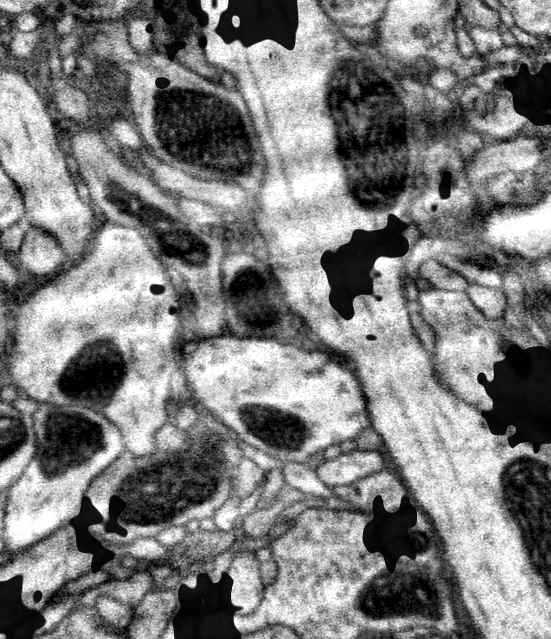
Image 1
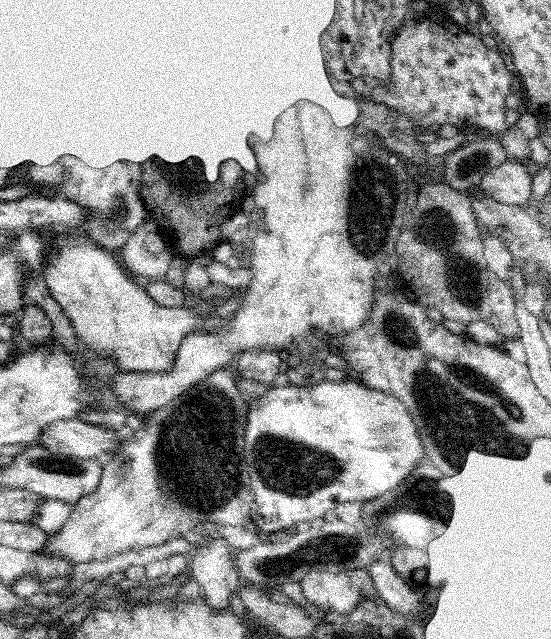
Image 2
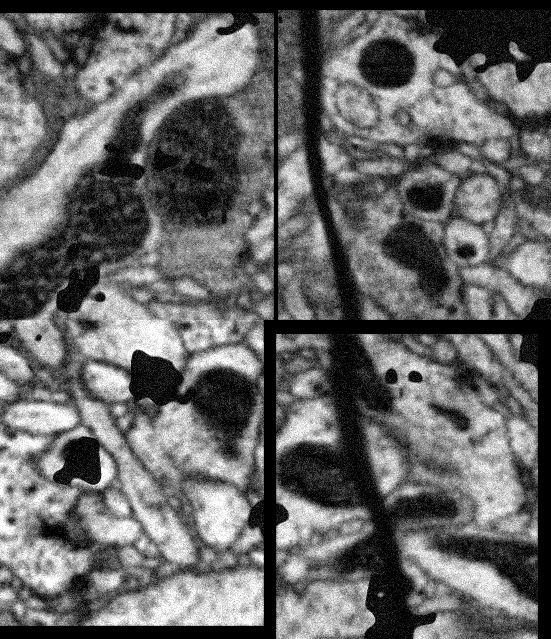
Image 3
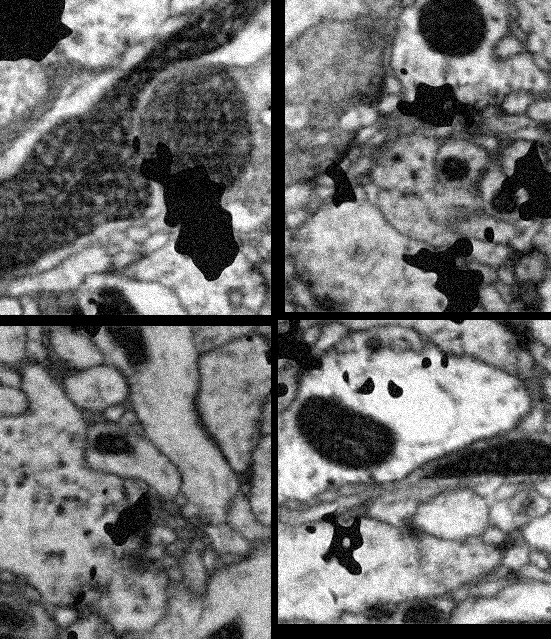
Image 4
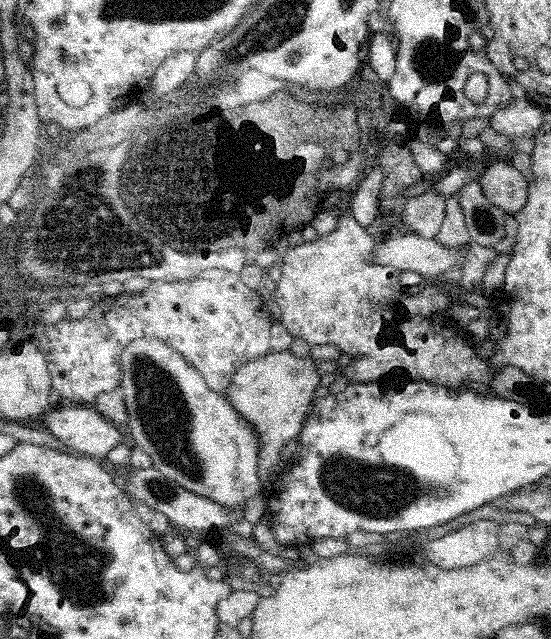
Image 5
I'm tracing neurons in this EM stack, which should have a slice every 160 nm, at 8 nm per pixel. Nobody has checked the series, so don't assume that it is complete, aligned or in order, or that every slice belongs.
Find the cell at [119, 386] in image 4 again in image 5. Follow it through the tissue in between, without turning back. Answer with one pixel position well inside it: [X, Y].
[84, 429]

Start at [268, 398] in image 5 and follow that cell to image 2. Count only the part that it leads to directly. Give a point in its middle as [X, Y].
[187, 466]

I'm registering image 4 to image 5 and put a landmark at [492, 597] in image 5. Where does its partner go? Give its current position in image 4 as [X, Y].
[472, 555]

